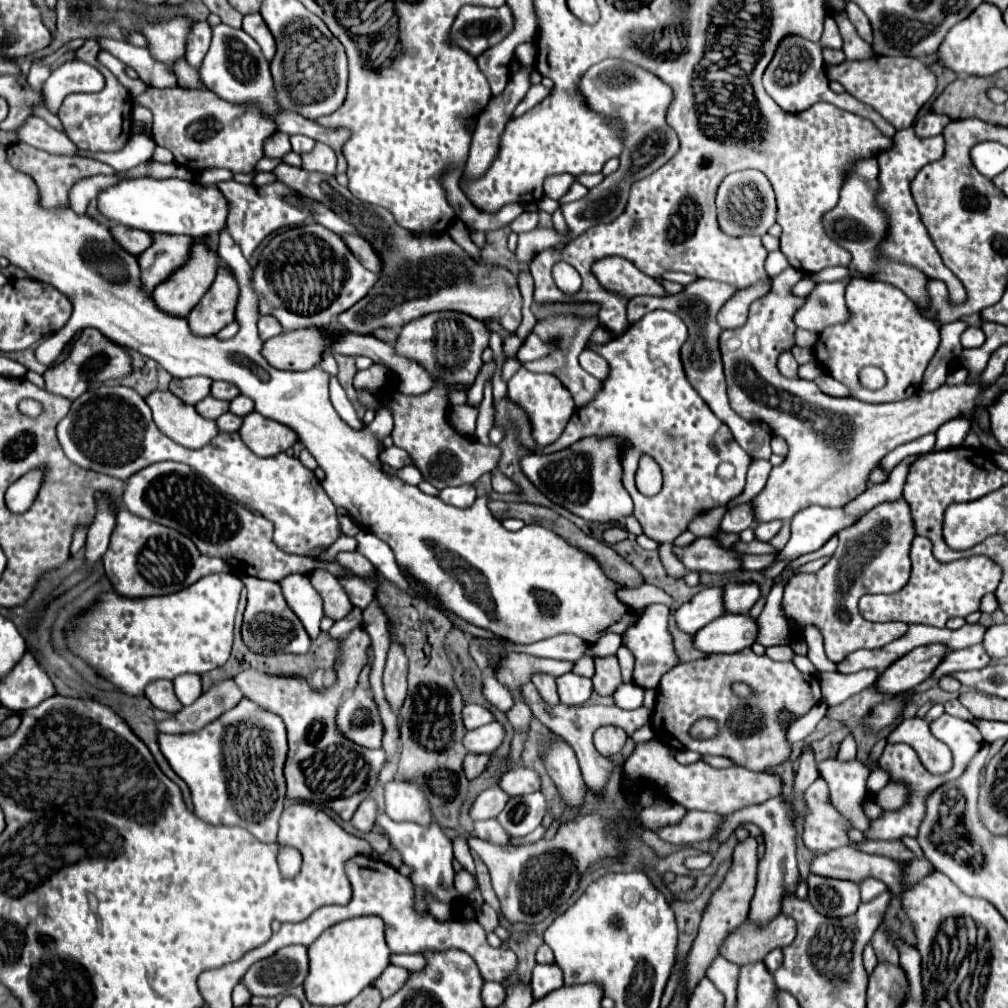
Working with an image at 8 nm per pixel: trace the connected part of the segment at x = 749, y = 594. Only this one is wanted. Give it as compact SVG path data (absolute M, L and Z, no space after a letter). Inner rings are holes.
M728 583L724 587L726 613L748 613L760 599L758 583Z

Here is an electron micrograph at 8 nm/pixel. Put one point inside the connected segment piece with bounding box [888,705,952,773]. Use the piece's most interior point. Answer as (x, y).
(916, 732)

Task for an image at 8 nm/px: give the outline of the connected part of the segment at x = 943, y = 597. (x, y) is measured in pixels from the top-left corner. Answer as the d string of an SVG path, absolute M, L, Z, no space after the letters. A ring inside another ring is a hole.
M916 537L912 541L910 549L912 557L912 575L908 583L890 594L866 594L859 600L860 615L866 621L902 621L902 623L920 623L920 625L932 625L932 627L944 627L950 617L966 617L980 607L980 599L996 591L1002 569L996 565L990 557L974 555L950 563L940 563L932 555L932 541L928 537ZM952 611L966 611L966 613L952 613Z

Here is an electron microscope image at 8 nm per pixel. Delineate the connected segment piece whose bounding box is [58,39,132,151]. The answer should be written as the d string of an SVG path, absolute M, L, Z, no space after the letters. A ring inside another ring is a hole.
M88 39L84 47L80 47L76 53L78 57L86 57L90 65L94 65L106 79L106 85L98 93L72 93L64 99L62 107L58 109L58 119L62 121L68 137L78 149L90 149L90 151L118 151L126 145L130 133L132 133L132 97L120 85L120 81L98 61L98 53L102 47L96 39Z

